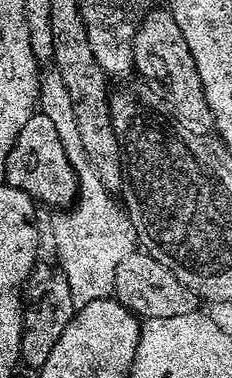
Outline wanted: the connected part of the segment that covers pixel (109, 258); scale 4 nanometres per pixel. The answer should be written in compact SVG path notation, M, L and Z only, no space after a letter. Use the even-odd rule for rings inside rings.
M44 70L40 73L38 110L42 114L46 114L46 118L50 118L50 123L54 125L58 138L62 142L62 150L66 150L66 158L70 158L70 162L74 166L76 181L80 187L74 203L53 215L56 217L52 220L52 244L56 247L57 258L60 259L59 275L70 286L74 306L78 309L90 302L106 300L112 296L114 270L118 270L118 262L124 261L132 252L137 251L138 241L134 226L128 221L128 213L118 203L117 197L102 184L87 158L81 143L81 135L78 134L77 119L74 118L74 103L70 102L69 91L66 90L66 85L62 82L62 75L57 70L49 71Z

